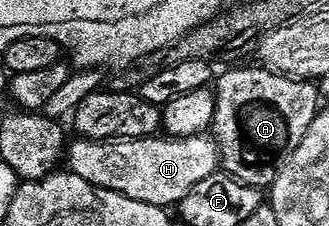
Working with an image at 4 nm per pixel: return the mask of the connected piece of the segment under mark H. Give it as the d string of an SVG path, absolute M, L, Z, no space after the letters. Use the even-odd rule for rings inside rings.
M157 135L154 137L143 137L142 139L126 139L125 141L89 141L87 139L76 139L76 142L69 144L66 149L66 161L71 172L76 173L82 179L86 179L91 185L96 185L100 189L109 189L115 193L126 195L130 199L138 199L138 203L150 203L154 207L167 210L168 205L172 207L179 206L182 199L186 199L186 195L190 195L190 191L194 191L194 187L198 187L198 183L202 183L202 179L210 179L210 175L214 175L221 168L220 164L220 148L217 147L215 140L211 136L201 135L191 137L190 139L178 139L167 135Z

